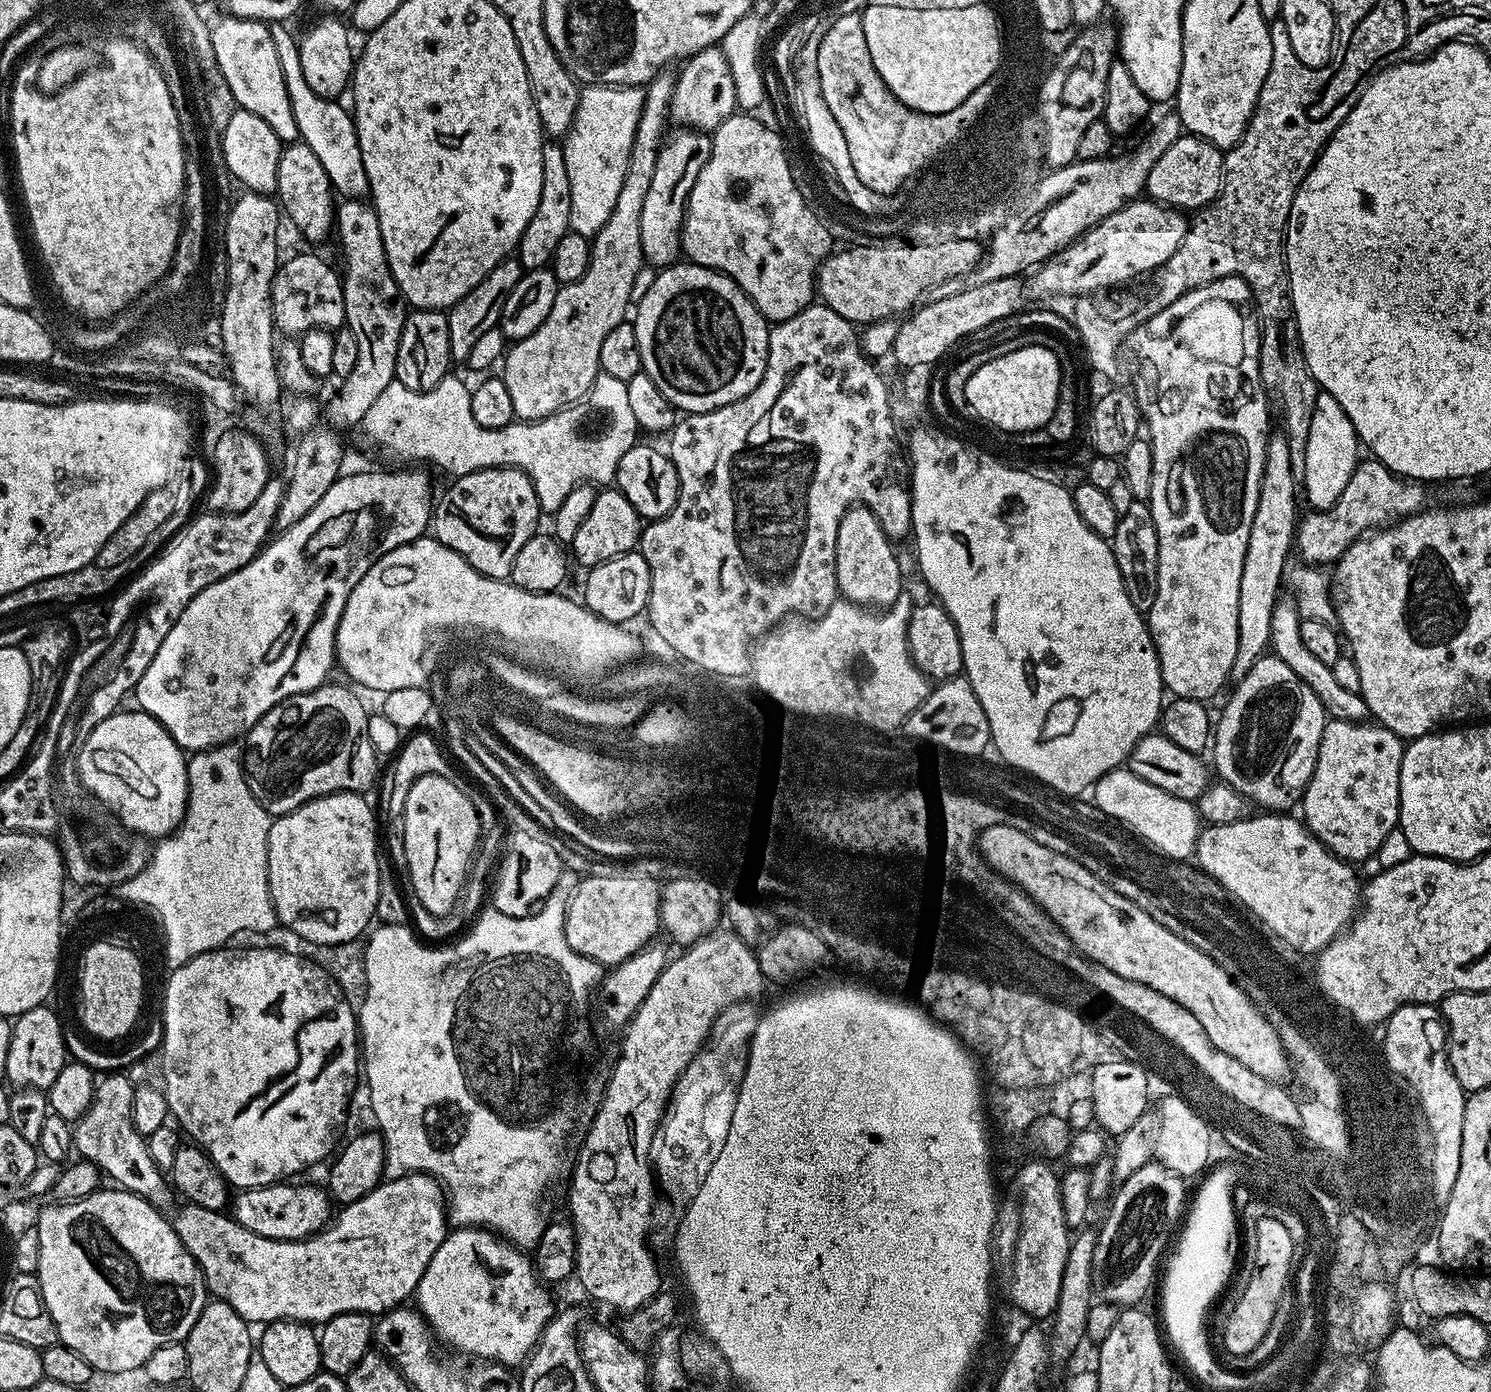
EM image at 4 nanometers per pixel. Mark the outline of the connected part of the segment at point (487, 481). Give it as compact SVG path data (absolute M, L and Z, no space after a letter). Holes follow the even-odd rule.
M483 468L455 477L451 483L435 501L430 521L431 535L438 542L451 546L452 524L456 524L456 544L460 544L456 552L472 556L472 564L480 564L480 572L487 576L496 572L496 568L504 568L504 564L512 564L518 550L537 534L536 523L542 519L538 494L528 475L517 468ZM452 512L459 512L459 515L452 516ZM476 532L480 532L480 536L476 536ZM484 536L496 536L496 540L488 544Z

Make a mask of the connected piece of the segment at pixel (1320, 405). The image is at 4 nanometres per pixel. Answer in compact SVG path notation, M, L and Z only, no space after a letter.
M1317 391L1314 402L1314 414L1310 418L1310 438L1306 438L1306 462L1302 477L1302 496L1308 499L1308 508L1325 512L1338 498L1342 498L1342 490L1350 483L1350 474L1354 474L1358 463L1358 441L1356 431L1346 418L1346 410L1330 398L1330 394Z

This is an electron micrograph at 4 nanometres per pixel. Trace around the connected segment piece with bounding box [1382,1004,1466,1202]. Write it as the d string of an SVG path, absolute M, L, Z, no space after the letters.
M1407 1004L1398 1010L1383 1025L1382 1048L1388 1051L1392 1068L1400 1068L1424 1096L1424 1109L1432 1120L1434 1150L1430 1161L1430 1196L1439 1202L1447 1202L1454 1181L1458 1179L1458 1166L1462 1154L1462 1114L1466 1093L1448 1061L1448 1029L1442 1013L1435 1004Z

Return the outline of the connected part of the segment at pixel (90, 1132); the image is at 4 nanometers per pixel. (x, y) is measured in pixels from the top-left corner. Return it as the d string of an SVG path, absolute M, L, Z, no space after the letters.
M108 1074L97 1083L96 1093L86 1110L86 1114L82 1114L82 1118L75 1121L72 1130L73 1149L81 1159L90 1161L99 1168L101 1173L104 1173L107 1177L109 1175L113 1179L111 1181L117 1187L121 1187L127 1192L136 1193L139 1197L146 1198L156 1208L162 1210L171 1202L174 1192L169 1181L158 1170L157 1164L150 1156L147 1139L142 1137L138 1130L135 1129L131 1114L134 1084L124 1076L127 1075Z

